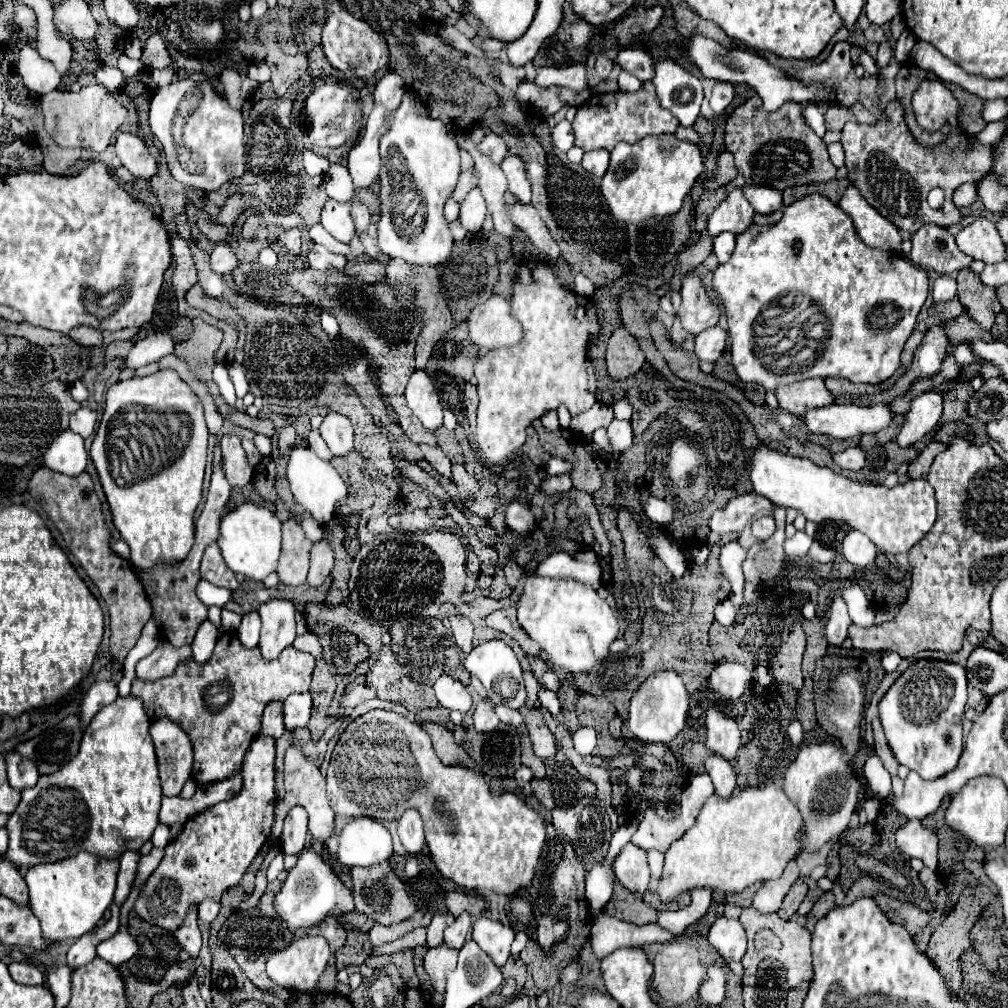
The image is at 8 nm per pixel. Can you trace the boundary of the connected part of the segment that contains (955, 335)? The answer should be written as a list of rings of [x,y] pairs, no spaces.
[[[963,313],[961,317],[957,319],[951,319],[945,325],[945,331],[949,335],[949,341],[953,345],[959,345],[959,343],[969,343],[971,339],[983,339],[983,341],[993,341],[993,335],[985,329],[981,329],[967,313]]]

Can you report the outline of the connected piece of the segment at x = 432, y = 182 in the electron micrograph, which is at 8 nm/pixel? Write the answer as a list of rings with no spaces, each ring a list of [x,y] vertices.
[[[411,93],[405,95],[405,101],[387,117],[387,133],[381,135],[381,157],[383,157],[383,173],[381,173],[381,221],[379,221],[379,247],[389,257],[405,259],[411,265],[439,265],[445,263],[451,255],[453,237],[447,229],[447,221],[443,217],[445,199],[451,195],[459,169],[459,147],[455,141],[455,131],[449,129],[443,121],[433,119],[429,115],[419,115],[419,105]]]

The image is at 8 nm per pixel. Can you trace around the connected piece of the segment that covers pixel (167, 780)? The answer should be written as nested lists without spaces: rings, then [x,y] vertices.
[[[155,719],[149,733],[157,753],[163,795],[179,795],[185,781],[191,777],[191,739],[187,739],[187,733],[179,723],[171,723],[171,719]]]

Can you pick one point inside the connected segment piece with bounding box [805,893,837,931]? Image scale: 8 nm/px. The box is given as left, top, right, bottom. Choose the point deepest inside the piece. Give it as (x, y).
(827, 902)

